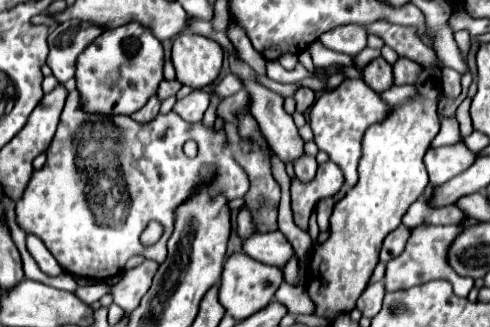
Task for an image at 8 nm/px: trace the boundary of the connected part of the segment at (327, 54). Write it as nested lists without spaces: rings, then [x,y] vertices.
[[[320,42],[312,44],[310,46],[310,52],[312,52],[312,60],[314,60],[314,66],[316,70],[324,70],[332,64],[342,64],[342,66],[352,66],[352,56],[348,54],[340,54],[340,52],[334,52],[334,50],[328,50],[324,48]]]

